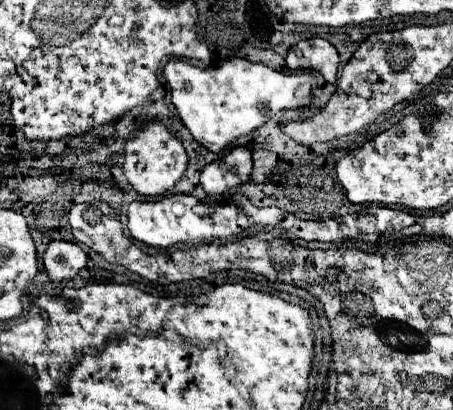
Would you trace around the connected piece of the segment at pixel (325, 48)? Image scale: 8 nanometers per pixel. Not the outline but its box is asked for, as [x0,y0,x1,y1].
[285,39,339,83]

